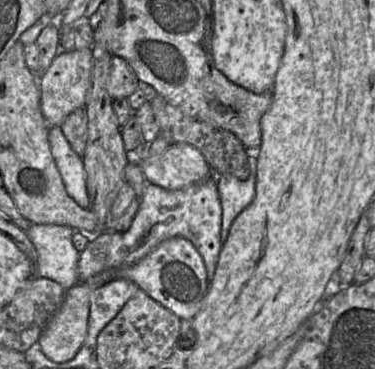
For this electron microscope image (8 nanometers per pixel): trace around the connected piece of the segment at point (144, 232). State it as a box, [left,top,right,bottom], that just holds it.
[26,176,222,291]

